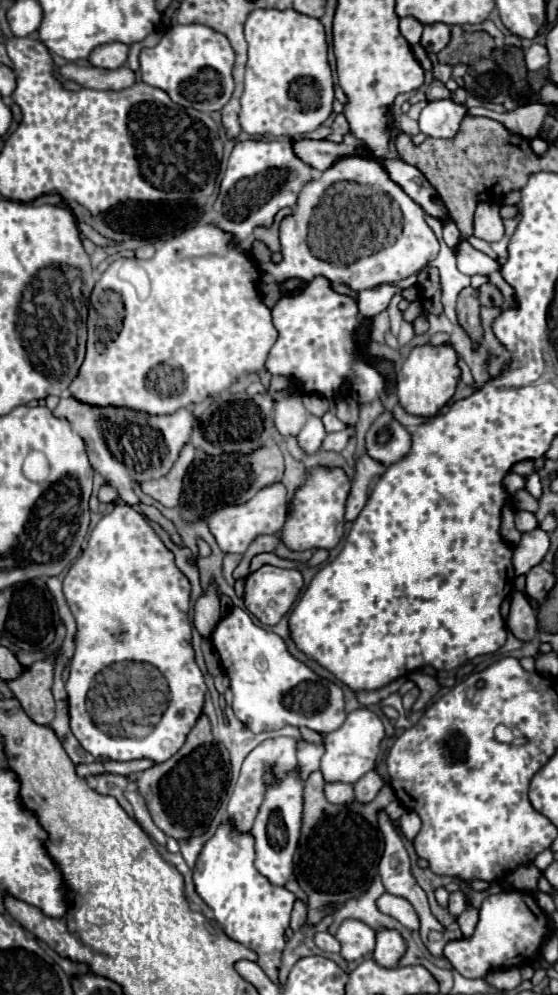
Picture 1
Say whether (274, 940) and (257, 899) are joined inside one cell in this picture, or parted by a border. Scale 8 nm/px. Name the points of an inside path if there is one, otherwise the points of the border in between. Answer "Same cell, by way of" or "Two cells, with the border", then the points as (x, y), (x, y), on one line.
Same cell, by way of (265, 921)

